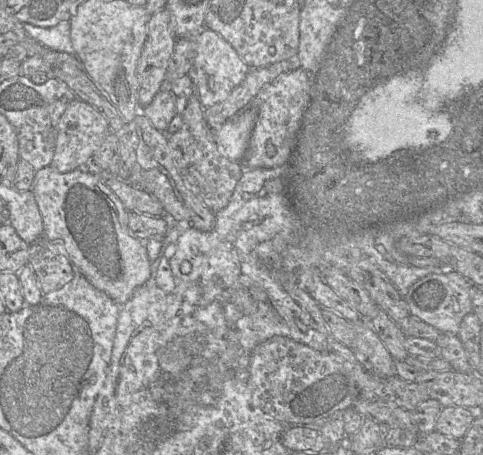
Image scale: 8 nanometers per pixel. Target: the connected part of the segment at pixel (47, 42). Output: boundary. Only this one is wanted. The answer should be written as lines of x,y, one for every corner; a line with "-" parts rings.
70,20
61,21
53,27
40,27
30,23
23,23
23,27
30,37
45,48
76,56
76,51
71,41

